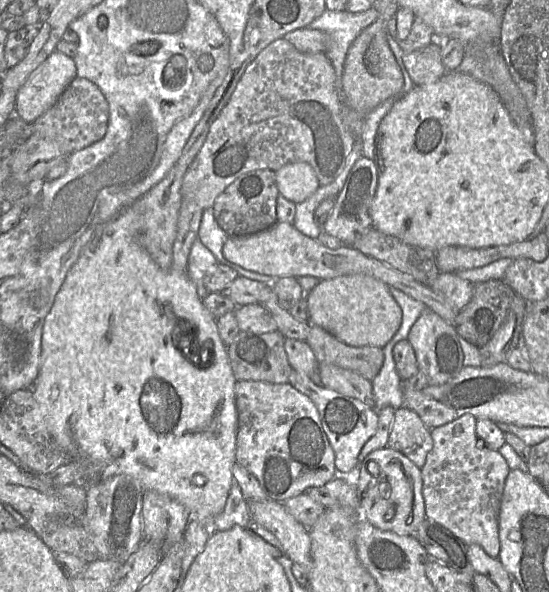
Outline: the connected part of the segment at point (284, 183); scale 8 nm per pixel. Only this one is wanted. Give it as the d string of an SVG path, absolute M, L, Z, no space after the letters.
M290 163L275 172L280 194L295 205L307 200L320 187L314 169L308 163Z

